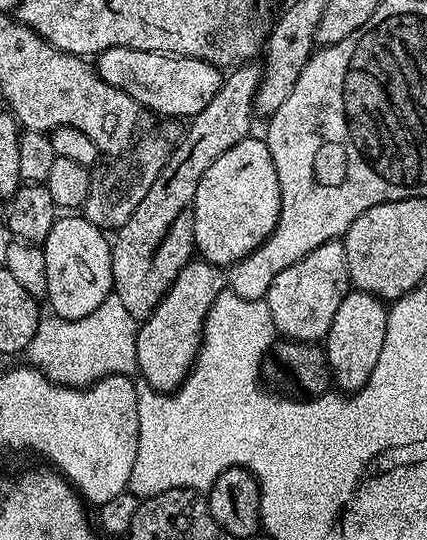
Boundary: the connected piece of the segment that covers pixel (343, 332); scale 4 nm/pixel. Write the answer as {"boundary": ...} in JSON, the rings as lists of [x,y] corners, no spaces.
{"boundary":[[[350,289],[343,304],[339,304],[339,312],[335,312],[335,320],[331,320],[329,334],[323,339],[325,355],[333,373],[333,386],[338,391],[356,392],[367,384],[367,380],[371,380],[371,372],[375,372],[375,363],[379,361],[379,352],[383,352],[388,315],[382,299],[362,290]]]}

